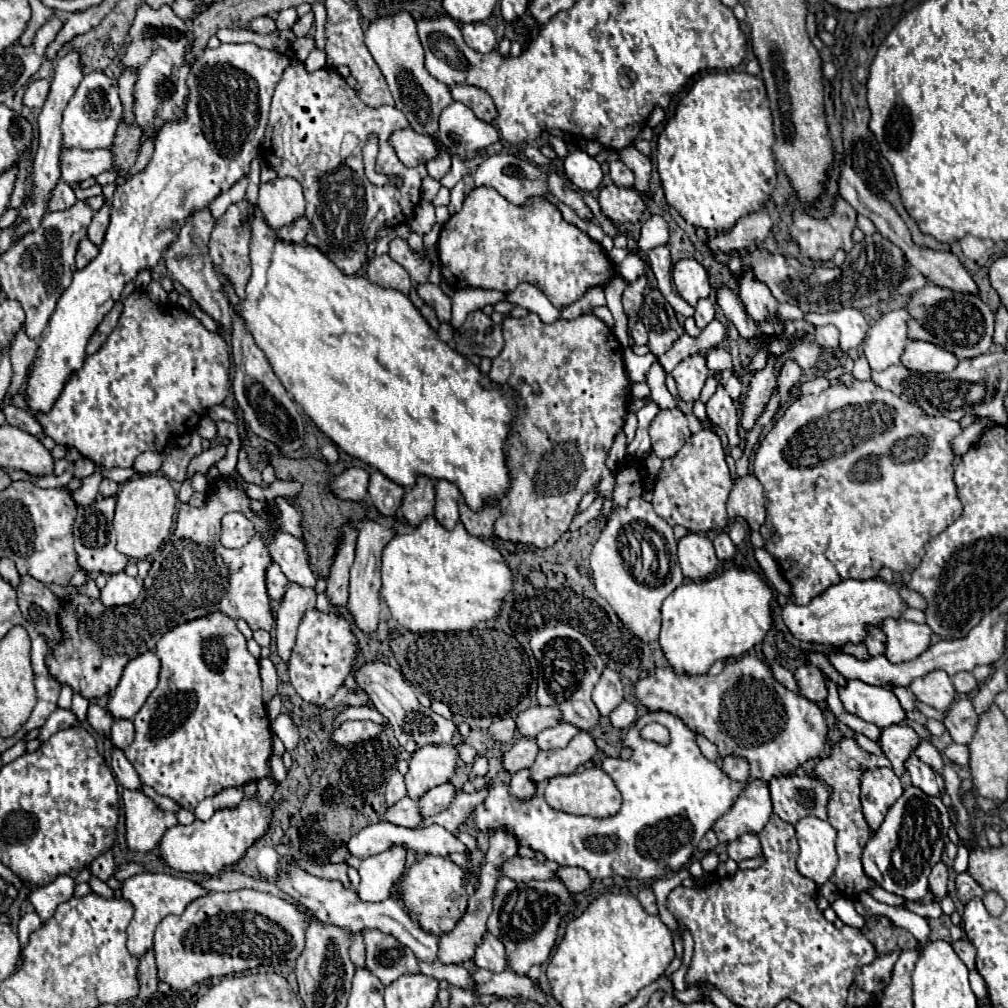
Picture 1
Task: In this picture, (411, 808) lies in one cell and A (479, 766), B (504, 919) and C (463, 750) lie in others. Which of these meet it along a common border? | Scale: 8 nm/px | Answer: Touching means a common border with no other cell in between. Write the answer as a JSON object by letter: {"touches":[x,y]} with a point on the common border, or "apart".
{"A":"apart","B":"apart","C":"apart"}

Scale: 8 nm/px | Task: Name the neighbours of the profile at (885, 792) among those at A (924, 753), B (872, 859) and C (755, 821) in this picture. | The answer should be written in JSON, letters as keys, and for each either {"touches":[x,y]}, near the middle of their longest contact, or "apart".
{"A":"apart","B":{"touches":[887,812]},"C":"apart"}

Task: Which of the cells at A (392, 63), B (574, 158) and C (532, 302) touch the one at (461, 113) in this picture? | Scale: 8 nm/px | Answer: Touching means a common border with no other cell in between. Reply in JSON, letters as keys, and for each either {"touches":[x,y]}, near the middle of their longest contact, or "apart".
{"A":{"touches":[439,118]},"B":"apart","C":"apart"}

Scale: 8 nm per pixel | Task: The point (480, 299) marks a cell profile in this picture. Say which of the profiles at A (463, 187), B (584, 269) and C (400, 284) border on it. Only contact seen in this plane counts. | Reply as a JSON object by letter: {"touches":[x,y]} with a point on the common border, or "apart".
{"A":"apart","B":{"touches":[482,288]},"C":"apart"}

